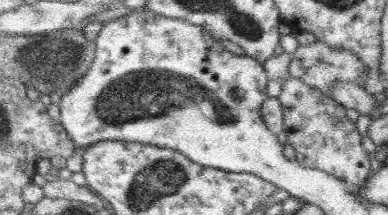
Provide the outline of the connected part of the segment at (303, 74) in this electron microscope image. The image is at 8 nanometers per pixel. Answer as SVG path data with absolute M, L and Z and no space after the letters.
M317 39L309 45L300 45L293 53L289 74L307 83L308 86L321 90L324 95L332 96L335 82L358 82L358 78L368 66L357 54L348 49L333 49L327 42Z

